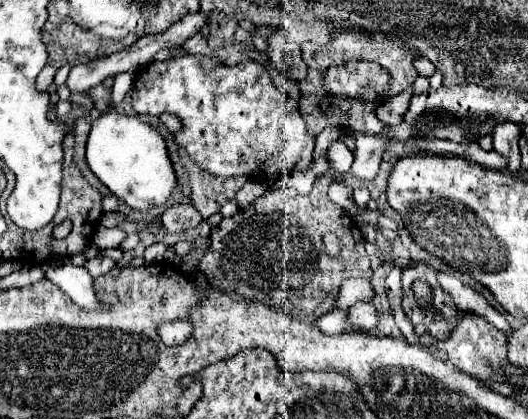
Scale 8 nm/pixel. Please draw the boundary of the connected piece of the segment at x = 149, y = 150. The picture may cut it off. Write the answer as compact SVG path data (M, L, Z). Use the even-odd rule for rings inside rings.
M110 107L92 123L86 159L92 173L110 189L110 193L136 211L150 211L168 203L178 185L166 141L158 129L136 117L120 115L114 111L114 107Z

